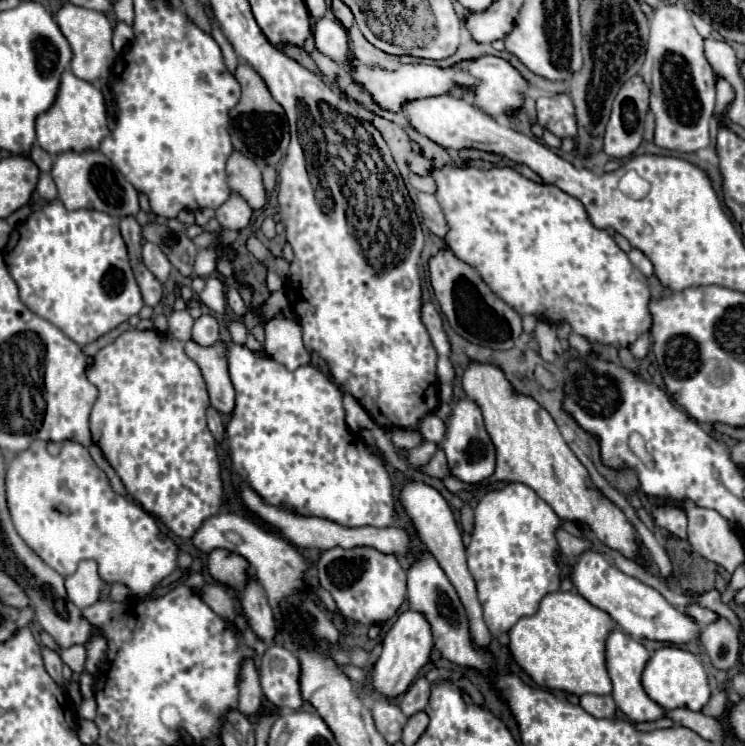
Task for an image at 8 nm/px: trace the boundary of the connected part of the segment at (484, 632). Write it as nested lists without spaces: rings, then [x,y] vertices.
[[[408,479],[402,485],[400,503],[402,503],[402,509],[408,515],[418,539],[436,557],[436,561],[440,563],[440,567],[444,569],[444,573],[452,581],[454,589],[458,591],[460,601],[462,601],[462,605],[466,609],[466,615],[468,615],[472,645],[478,647],[478,649],[486,649],[492,641],[492,635],[490,635],[490,631],[484,623],[484,617],[482,617],[482,607],[480,607],[480,601],[478,601],[478,595],[476,595],[476,583],[474,583],[474,579],[472,579],[472,575],[466,567],[466,549],[464,549],[464,543],[462,543],[462,533],[456,525],[456,519],[454,519],[454,513],[452,513],[450,505],[446,503],[446,499],[434,487],[426,485],[422,481],[412,481],[412,479]]]

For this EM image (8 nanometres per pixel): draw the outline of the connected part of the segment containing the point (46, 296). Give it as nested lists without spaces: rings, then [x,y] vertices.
[[[52,201],[28,217],[24,233],[24,239],[10,239],[4,247],[18,295],[32,313],[54,323],[80,347],[94,343],[144,307],[120,227],[108,213],[68,211],[60,201]]]

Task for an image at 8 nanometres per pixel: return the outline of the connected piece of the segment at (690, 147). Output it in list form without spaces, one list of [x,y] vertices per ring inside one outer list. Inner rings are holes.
[[[660,5],[658,11],[650,19],[650,41],[648,41],[648,55],[644,67],[640,69],[644,83],[650,87],[650,109],[656,115],[656,131],[654,143],[664,149],[678,149],[680,153],[694,153],[710,145],[710,119],[714,113],[714,83],[716,75],[706,61],[704,55],[704,39],[698,35],[692,17],[686,9],[676,5]]]

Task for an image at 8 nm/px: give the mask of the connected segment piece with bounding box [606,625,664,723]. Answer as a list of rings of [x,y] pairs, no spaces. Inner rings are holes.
[[[614,625],[614,629],[610,631],[608,639],[606,639],[606,669],[608,675],[612,679],[612,697],[618,705],[618,709],[632,721],[632,723],[640,723],[640,721],[656,721],[664,715],[664,709],[654,703],[642,689],[640,677],[642,677],[642,669],[648,663],[650,655],[646,651],[646,647],[640,641],[634,641],[632,637],[628,637],[618,625]]]

